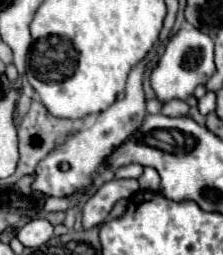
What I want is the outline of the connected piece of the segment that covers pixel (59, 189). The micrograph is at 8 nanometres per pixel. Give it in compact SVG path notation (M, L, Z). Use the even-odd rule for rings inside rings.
M141 61L127 79L125 87L125 97L117 99L109 109L97 115L97 121L93 127L77 131L69 135L61 145L57 145L53 151L47 153L45 159L39 161L37 173L35 173L35 183L33 189L45 193L47 197L61 197L61 195L71 195L71 193L83 193L85 187L89 185L91 177L99 173L99 169L105 165L105 157L111 155L115 147L119 147L123 141L127 141L143 123L145 117L145 95L143 95L143 69L145 61ZM59 163L69 163L69 171L61 171Z

